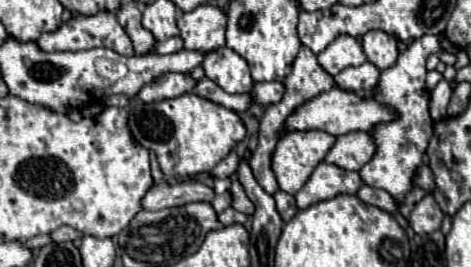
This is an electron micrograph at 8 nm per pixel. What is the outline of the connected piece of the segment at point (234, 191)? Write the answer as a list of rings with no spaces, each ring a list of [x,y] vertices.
[[[232,180],[230,194],[232,194],[232,208],[234,210],[244,212],[246,216],[252,216],[254,214],[254,204],[250,202],[250,198],[246,198],[246,192],[242,190],[242,184],[238,180]]]

